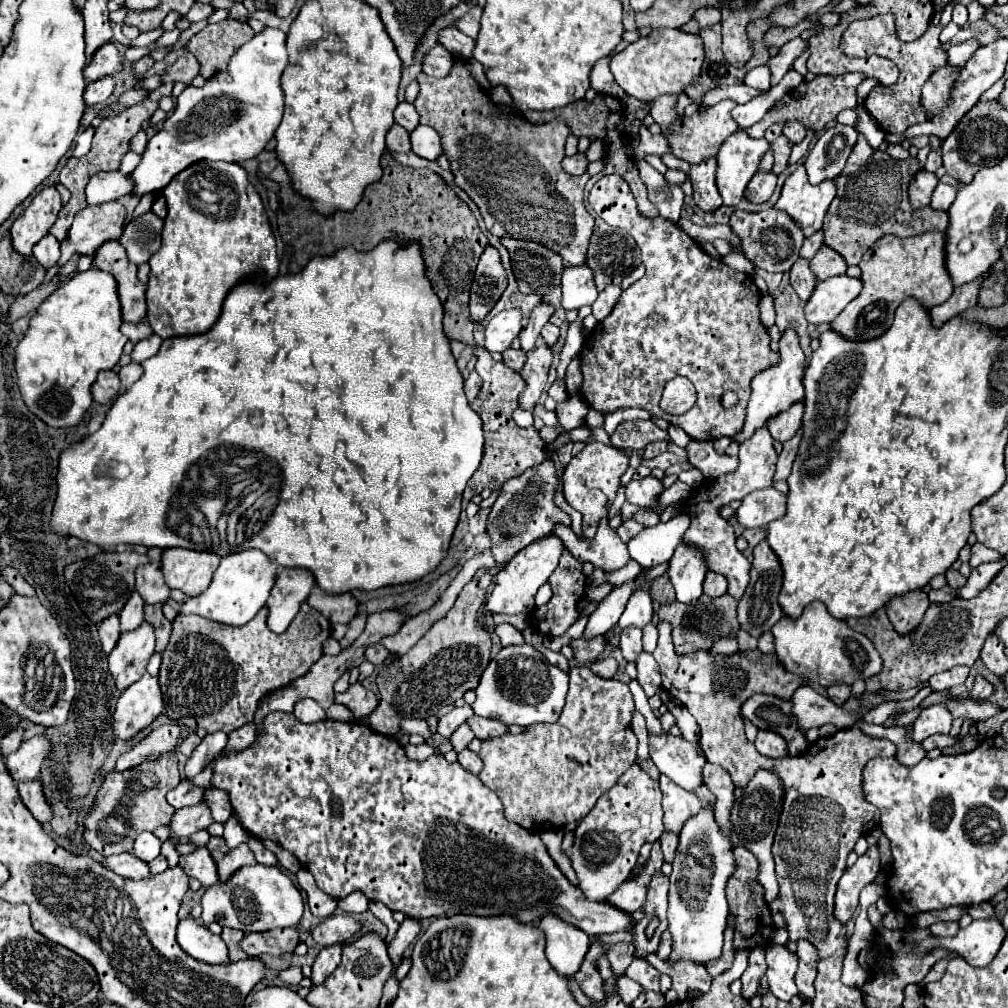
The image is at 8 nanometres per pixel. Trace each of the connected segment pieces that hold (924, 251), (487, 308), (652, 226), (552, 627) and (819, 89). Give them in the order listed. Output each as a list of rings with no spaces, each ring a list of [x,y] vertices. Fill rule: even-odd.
[[[931,230],[911,238],[897,238],[895,234],[885,234],[879,238],[861,260],[859,268],[863,272],[861,294],[831,322],[833,330],[845,334],[847,338],[877,338],[891,326],[895,308],[901,298],[917,296],[927,308],[945,302],[953,292],[953,282],[945,266],[945,242],[947,234]]]
[[[487,246],[479,258],[475,278],[471,284],[469,310],[471,310],[471,320],[475,324],[479,324],[491,312],[491,308],[497,304],[505,288],[507,288],[507,274],[501,264],[499,250]]]
[[[617,174],[603,176],[593,184],[589,192],[589,204],[597,212],[597,216],[601,216],[609,226],[619,226],[635,238],[641,248],[647,272],[643,278],[623,290],[613,312],[603,322],[599,322],[595,330],[591,330],[591,334],[587,336],[581,350],[581,396],[603,414],[613,412],[617,408],[635,406],[649,410],[649,414],[655,418],[663,418],[681,426],[689,436],[699,434],[693,436],[697,440],[701,436],[705,436],[703,440],[715,440],[715,436],[731,438],[745,424],[745,410],[751,398],[749,384],[753,376],[777,362],[777,352],[769,348],[769,334],[759,320],[757,302],[761,298],[761,292],[753,284],[753,278],[741,272],[731,272],[729,268],[721,266],[717,258],[707,256],[697,246],[697,242],[691,240],[677,224],[665,218],[643,218],[637,210],[629,184]],[[675,376],[689,378],[697,388],[695,406],[681,416],[669,416],[659,408],[663,386]],[[725,390],[735,390],[739,394],[739,404],[731,410],[723,410],[719,406],[719,398]]]
[[[565,550],[561,554],[559,566],[555,568],[555,572],[549,578],[549,584],[553,588],[553,596],[551,596],[551,600],[545,606],[535,608],[529,614],[529,624],[531,624],[531,628],[535,628],[537,632],[541,632],[543,636],[563,636],[575,624],[575,620],[579,620],[579,610],[575,606],[577,606],[577,600],[583,598],[585,590],[587,590],[587,578],[581,572],[581,562],[577,562]]]
[[[843,74],[841,78],[829,78],[829,76],[815,76],[811,82],[801,82],[797,88],[793,88],[789,94],[783,96],[783,100],[779,100],[773,110],[769,110],[769,114],[757,122],[757,126],[745,128],[745,132],[751,138],[763,138],[765,130],[775,124],[775,122],[791,122],[791,120],[799,120],[805,122],[807,128],[813,130],[823,130],[827,122],[835,120],[837,114],[845,108],[855,108],[857,106],[857,96],[855,90],[861,84],[861,74]]]

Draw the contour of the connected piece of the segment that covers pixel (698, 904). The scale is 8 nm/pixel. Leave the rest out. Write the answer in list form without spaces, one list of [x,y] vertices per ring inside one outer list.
[[[709,806],[685,822],[679,834],[679,848],[673,860],[673,872],[669,876],[669,932],[673,948],[667,962],[695,962],[705,966],[707,962],[719,960],[723,950],[723,932],[727,928],[727,900],[725,884],[733,874],[735,858],[729,838],[719,832],[713,810]]]

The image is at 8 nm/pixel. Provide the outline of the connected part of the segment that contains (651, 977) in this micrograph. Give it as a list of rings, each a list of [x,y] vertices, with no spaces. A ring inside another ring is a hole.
[[[635,956],[633,962],[629,964],[629,968],[625,970],[625,976],[629,976],[635,982],[639,982],[645,990],[659,990],[659,970],[653,968],[643,958]]]

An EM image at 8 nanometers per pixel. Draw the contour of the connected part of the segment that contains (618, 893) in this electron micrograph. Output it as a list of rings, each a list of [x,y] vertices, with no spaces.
[[[653,842],[653,850],[651,850],[651,856],[649,860],[643,864],[643,868],[633,874],[629,880],[625,880],[611,896],[609,896],[609,904],[617,906],[619,910],[625,910],[625,912],[635,912],[639,910],[645,900],[647,900],[647,888],[649,888],[649,882],[651,878],[655,876],[655,872],[661,870],[663,866],[663,854],[661,854],[661,842]]]

